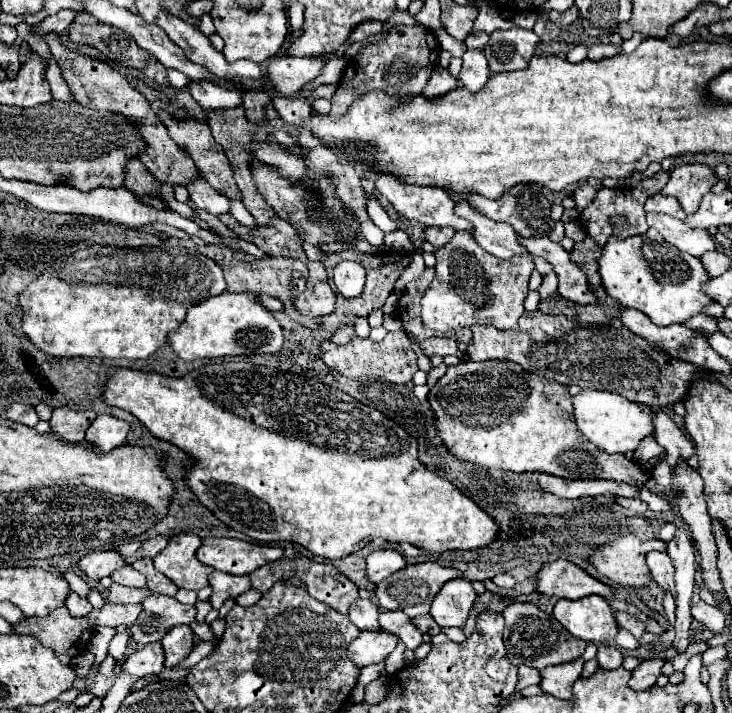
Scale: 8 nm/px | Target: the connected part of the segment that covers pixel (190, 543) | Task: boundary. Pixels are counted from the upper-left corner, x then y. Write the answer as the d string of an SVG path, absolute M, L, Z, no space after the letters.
M194 534L172 536L168 546L154 556L156 570L170 578L178 588L198 592L200 588L208 586L208 576L212 574L212 568L200 564L196 558L200 544L202 540Z

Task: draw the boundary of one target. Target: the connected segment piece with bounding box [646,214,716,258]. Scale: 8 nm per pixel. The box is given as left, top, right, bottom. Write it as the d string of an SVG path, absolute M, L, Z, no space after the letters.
M648 214L646 218L648 218L650 228L656 228L668 244L676 246L682 252L688 252L688 254L700 258L704 252L716 248L716 242L708 234L708 230L690 228L682 220L676 220L672 216L664 216L664 214Z

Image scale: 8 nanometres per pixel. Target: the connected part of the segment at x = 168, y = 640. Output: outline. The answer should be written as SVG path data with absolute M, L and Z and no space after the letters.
M174 626L172 632L168 632L162 640L162 648L166 654L164 666L172 668L176 664L180 664L194 648L194 632L190 630L190 626Z

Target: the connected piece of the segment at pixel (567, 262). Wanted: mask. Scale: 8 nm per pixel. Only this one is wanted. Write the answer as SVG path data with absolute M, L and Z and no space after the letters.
M548 236L520 238L520 244L532 256L542 256L544 260L548 260L554 266L554 272L558 274L558 292L566 300L570 300L574 304L582 304L582 306L600 304L596 292L588 284L588 278L584 276L584 272L580 272L578 264L572 264L570 252L566 252L560 244L552 242Z

